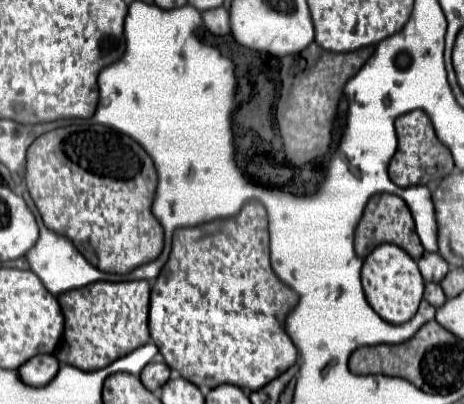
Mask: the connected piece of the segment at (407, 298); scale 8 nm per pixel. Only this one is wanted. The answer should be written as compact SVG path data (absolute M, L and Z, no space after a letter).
M381 244L377 246L363 262L363 290L367 296L367 302L371 308L387 322L401 324L411 320L411 316L417 312L419 302L423 298L423 276L417 268L417 262L403 252L403 248L395 244Z

